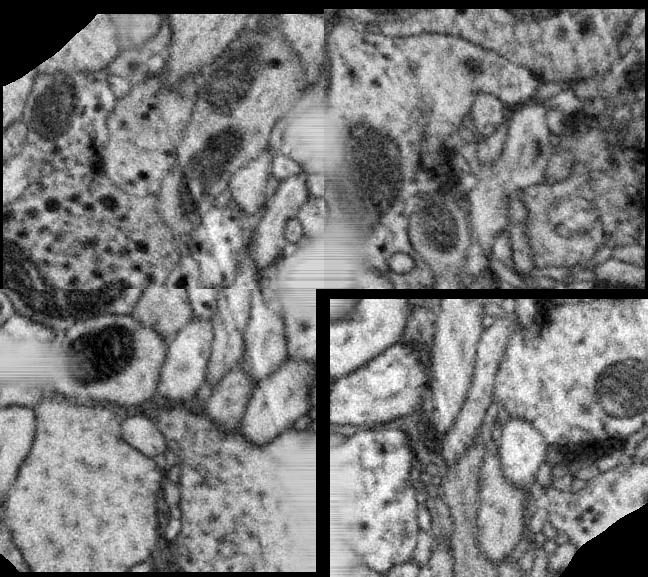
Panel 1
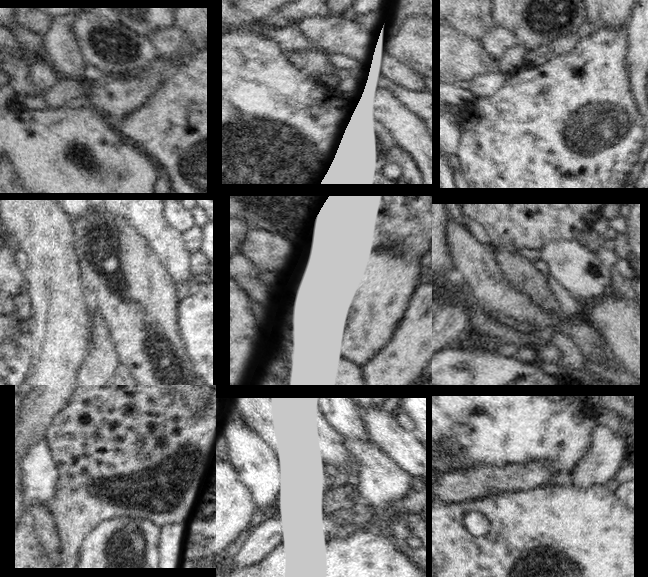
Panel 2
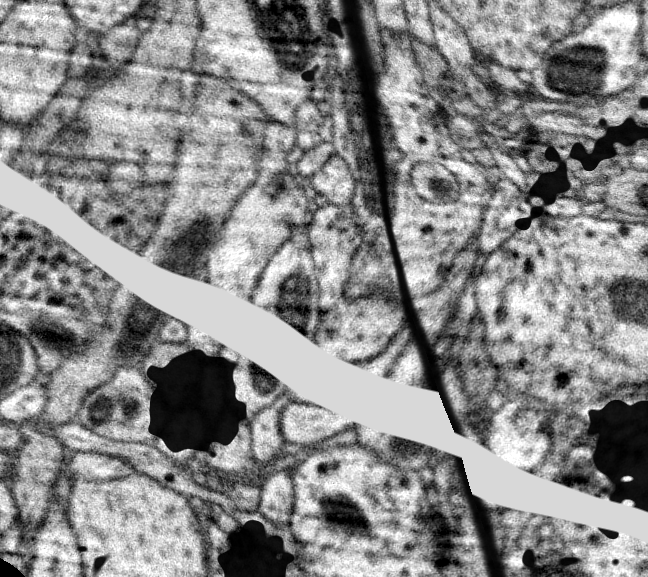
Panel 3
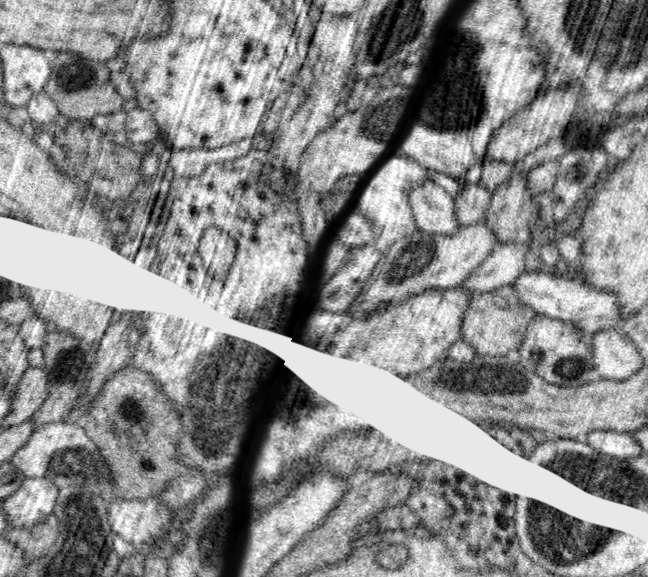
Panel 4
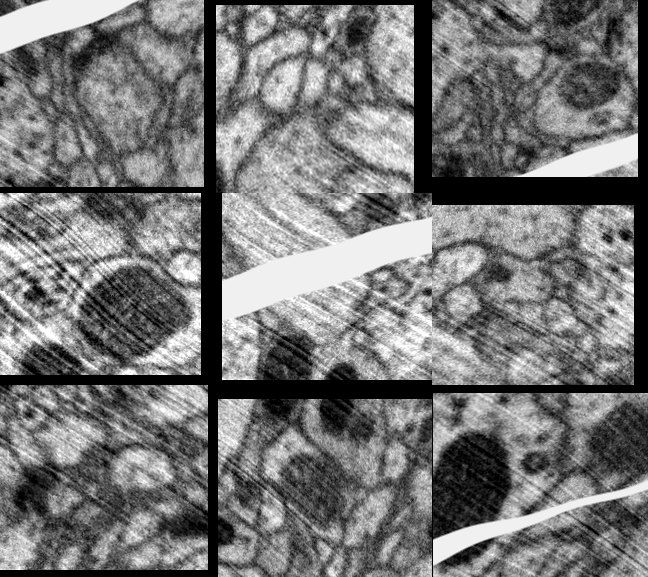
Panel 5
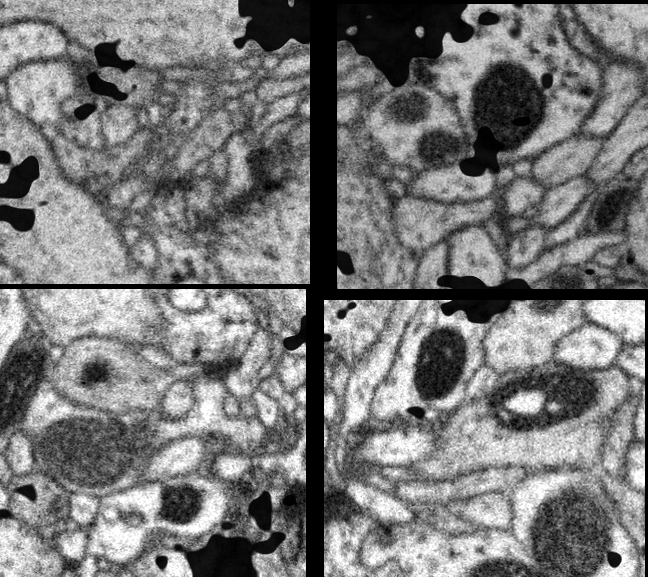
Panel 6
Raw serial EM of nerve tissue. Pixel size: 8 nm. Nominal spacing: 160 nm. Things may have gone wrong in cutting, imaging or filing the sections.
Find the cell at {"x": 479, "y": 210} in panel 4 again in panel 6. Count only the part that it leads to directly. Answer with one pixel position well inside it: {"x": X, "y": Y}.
{"x": 524, "y": 193}

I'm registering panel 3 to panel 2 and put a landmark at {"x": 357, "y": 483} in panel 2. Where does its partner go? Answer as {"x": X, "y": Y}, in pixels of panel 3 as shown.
{"x": 220, "y": 462}

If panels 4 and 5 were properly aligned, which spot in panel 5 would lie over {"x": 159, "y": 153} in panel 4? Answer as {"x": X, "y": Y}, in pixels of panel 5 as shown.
{"x": 580, "y": 350}

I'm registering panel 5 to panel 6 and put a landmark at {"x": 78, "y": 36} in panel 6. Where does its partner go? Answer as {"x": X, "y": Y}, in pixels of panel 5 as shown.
{"x": 515, "y": 237}

